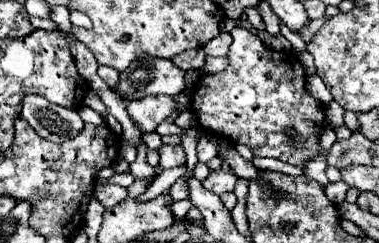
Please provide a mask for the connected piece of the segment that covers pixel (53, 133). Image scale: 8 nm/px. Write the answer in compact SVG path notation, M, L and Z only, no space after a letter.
M40 95L24 97L20 115L32 125L32 129L40 137L54 143L72 139L84 127L84 121L80 119L76 109L64 109L64 107L52 105Z

